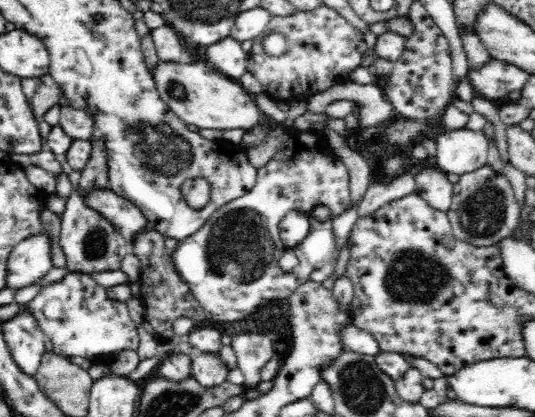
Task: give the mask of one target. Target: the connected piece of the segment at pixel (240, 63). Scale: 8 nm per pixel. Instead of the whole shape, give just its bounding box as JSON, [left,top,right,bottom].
[205,35,249,81]

